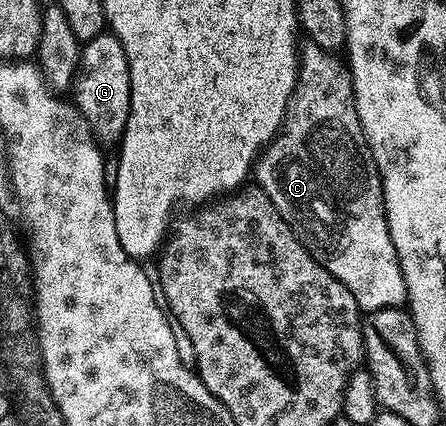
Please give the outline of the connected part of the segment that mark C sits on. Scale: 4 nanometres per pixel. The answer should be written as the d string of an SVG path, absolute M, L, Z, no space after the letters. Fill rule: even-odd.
M310 40L304 41L304 43L304 46L302 43L301 49L298 51L299 73L295 80L295 91L291 93L291 99L287 102L287 111L283 117L283 122L279 125L278 132L263 147L257 161L254 163L254 181L267 193L269 200L273 200L277 212L281 212L281 216L287 221L291 231L299 237L303 247L313 256L313 260L317 260L317 264L321 264L330 274L337 276L337 280L341 280L341 284L345 284L345 288L349 288L349 292L353 292L353 300L357 300L360 311L370 312L372 310L393 308L394 306L402 307L407 301L405 276L401 272L397 248L393 248L393 240L389 236L389 224L387 223L387 213L383 203L383 185L381 184L379 169L373 160L371 149L363 135L361 120L357 116L350 69L348 69L344 59L338 53L321 48L317 43Z

